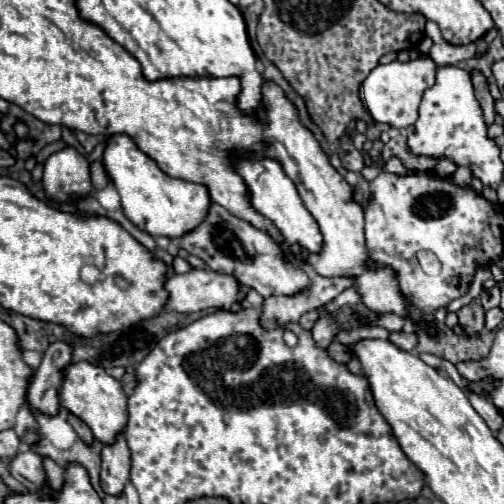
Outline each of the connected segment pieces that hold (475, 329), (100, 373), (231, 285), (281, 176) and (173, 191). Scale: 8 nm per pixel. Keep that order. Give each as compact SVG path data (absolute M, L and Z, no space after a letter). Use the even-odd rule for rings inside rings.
M474 301L470 305L464 305L460 311L458 311L458 319L460 319L460 325L466 329L468 335L474 335L474 333L480 333L484 329L484 307L480 301Z
M70 363L66 367L66 379L62 385L62 407L80 417L94 433L94 439L102 445L110 445L124 433L128 423L126 411L126 391L120 381L108 375L102 367L94 367L90 363Z
M192 269L184 275L172 275L166 283L170 299L166 309L180 313L204 309L230 309L238 297L240 283L226 273L212 269Z
M238 155L234 165L236 165L236 171L244 177L244 181L248 185L252 205L282 231L282 235L284 235L284 243L280 245L282 251L288 253L288 247L294 243L298 243L302 247L302 257L306 257L308 253L320 251L322 235L318 231L318 225L314 223L312 215L306 211L294 183L286 177L280 163L276 163L274 159L244 159Z
M114 135L110 137L102 163L108 171L108 177L118 189L122 199L124 215L142 231L148 231L152 237L168 237L180 239L182 235L196 229L210 207L210 195L204 185L182 181L168 177L154 159L150 159L144 151L138 149L132 137Z

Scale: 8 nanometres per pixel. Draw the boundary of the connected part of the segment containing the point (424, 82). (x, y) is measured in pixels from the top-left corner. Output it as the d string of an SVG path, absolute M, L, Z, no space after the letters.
M428 57L408 63L392 61L388 65L378 65L376 69L370 71L370 75L364 79L360 87L362 105L378 123L386 123L396 129L410 127L418 119L418 105L422 93L426 91L426 87L434 83L434 75L436 75L436 65Z

